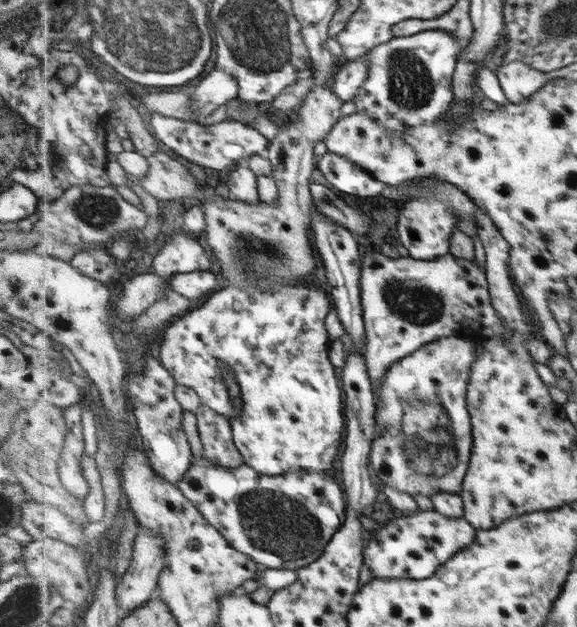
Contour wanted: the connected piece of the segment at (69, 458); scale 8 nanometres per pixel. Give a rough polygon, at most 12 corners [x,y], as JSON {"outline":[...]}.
{"outline":[[82,406],[66,408],[70,424],[59,460],[62,484],[85,500]]}

